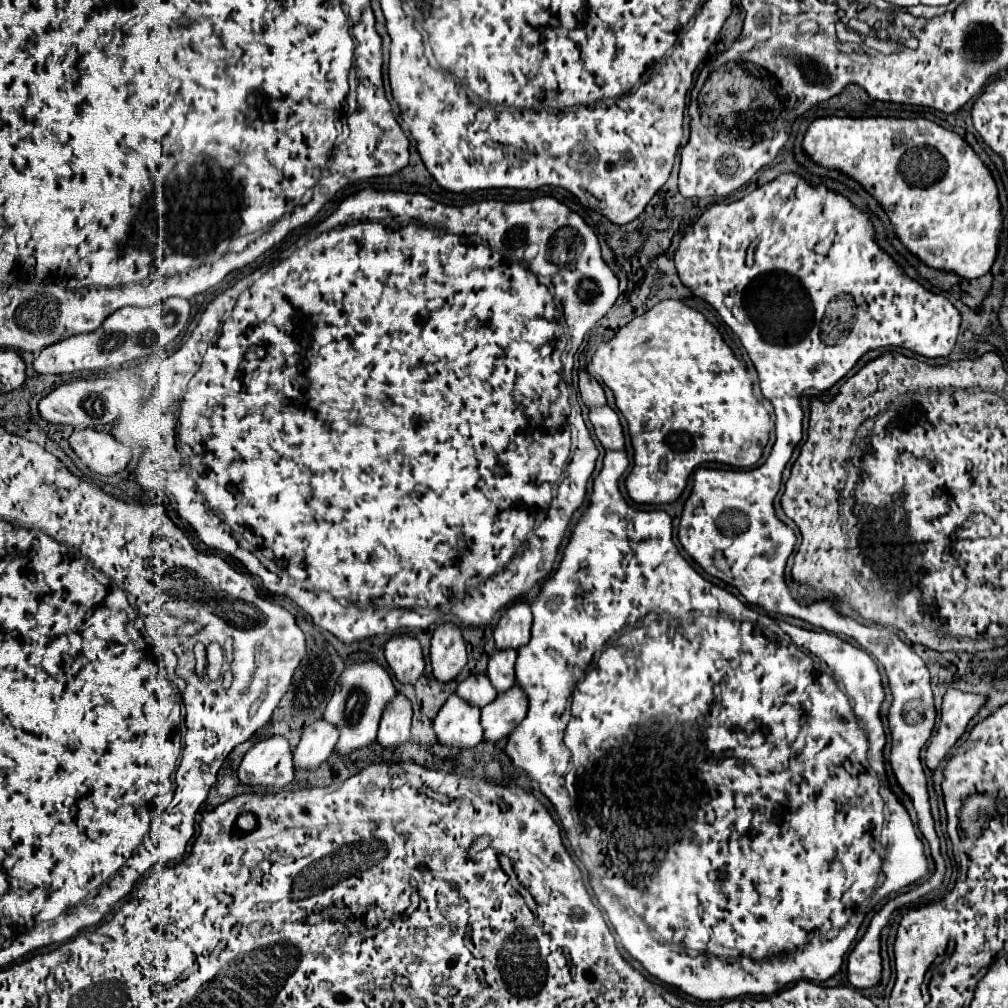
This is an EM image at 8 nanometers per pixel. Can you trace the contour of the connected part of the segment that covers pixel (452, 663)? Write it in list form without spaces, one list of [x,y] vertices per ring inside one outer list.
[[[448,622],[440,624],[432,634],[430,662],[436,680],[450,682],[466,666],[466,642],[460,626]]]

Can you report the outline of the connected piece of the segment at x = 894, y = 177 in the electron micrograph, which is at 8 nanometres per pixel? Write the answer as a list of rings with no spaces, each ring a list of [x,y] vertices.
[[[818,118],[802,140],[802,150],[810,162],[838,170],[856,180],[888,214],[896,238],[922,264],[954,272],[966,280],[984,276],[996,258],[996,244],[1002,230],[998,188],[974,150],[954,132],[926,118]]]

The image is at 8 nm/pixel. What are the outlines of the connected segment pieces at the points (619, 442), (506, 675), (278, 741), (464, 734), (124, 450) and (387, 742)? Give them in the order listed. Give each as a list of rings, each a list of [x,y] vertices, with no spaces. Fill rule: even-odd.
[[[608,404],[590,408],[590,422],[594,424],[594,432],[606,450],[624,448],[624,434],[622,434],[620,418]]]
[[[506,648],[506,650],[496,650],[490,660],[488,660],[488,678],[494,684],[498,692],[506,692],[514,682],[514,664],[516,664],[516,650]]]
[[[270,736],[256,742],[238,766],[238,778],[246,786],[284,788],[294,778],[292,748],[284,736]]]
[[[452,694],[434,720],[434,732],[442,744],[454,748],[472,748],[484,740],[480,710]]]
[[[94,428],[76,430],[70,436],[70,446],[78,458],[98,474],[122,472],[132,458],[132,450],[120,444],[112,434]]]
[[[398,692],[394,700],[388,702],[388,708],[384,708],[378,728],[378,742],[384,748],[406,742],[410,738],[410,720],[412,720],[412,704],[404,694]]]

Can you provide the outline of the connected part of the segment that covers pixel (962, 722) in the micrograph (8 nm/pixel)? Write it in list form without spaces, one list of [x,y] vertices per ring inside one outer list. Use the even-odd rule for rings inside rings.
[[[948,690],[942,698],[940,708],[940,726],[936,736],[926,748],[926,766],[934,770],[954,746],[954,742],[966,732],[968,722],[984,704],[984,696],[966,694],[960,690]]]

